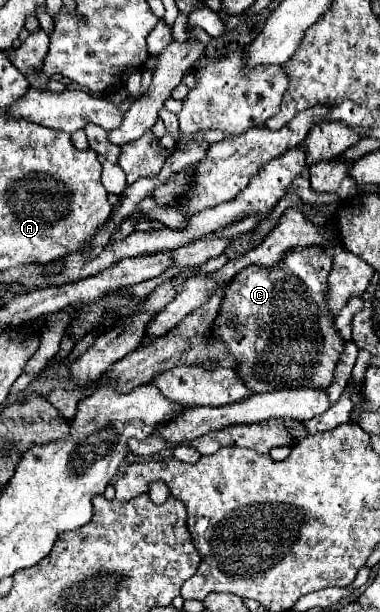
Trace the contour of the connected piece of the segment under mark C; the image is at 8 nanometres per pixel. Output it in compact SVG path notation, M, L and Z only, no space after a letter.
M320 246L298 248L288 252L278 266L248 266L240 270L232 278L230 286L226 286L214 330L218 330L218 336L226 342L228 352L238 360L238 374L246 378L246 384L254 392L274 392L278 388L294 386L330 386L338 356L344 346L344 340L334 330L334 322L326 314L324 306L330 266L332 256L326 254Z

